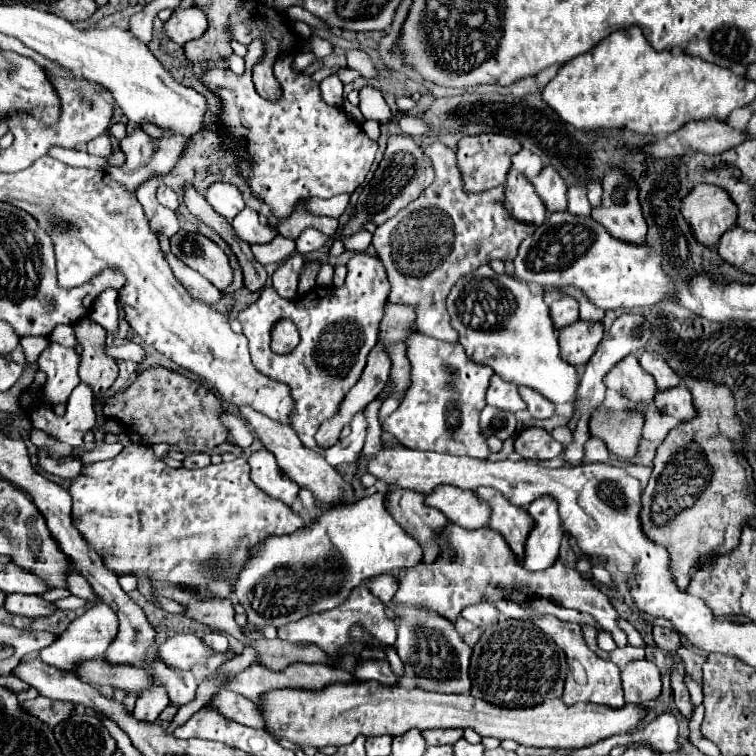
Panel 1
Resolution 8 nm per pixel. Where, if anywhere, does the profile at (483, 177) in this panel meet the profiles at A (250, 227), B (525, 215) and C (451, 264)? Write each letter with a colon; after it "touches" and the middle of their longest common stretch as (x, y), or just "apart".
A: apart
B: touches (506, 176)
C: touches (463, 179)

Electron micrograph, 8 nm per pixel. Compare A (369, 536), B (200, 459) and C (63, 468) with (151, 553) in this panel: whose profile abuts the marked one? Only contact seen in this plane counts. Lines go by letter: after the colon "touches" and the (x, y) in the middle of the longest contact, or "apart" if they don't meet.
A: touches (254, 545)
B: touches (196, 468)
C: touches (78, 473)

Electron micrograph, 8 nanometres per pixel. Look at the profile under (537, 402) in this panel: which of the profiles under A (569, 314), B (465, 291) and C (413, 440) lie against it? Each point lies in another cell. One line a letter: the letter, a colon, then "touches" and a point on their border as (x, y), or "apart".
A: apart
B: touches (538, 392)
C: apart

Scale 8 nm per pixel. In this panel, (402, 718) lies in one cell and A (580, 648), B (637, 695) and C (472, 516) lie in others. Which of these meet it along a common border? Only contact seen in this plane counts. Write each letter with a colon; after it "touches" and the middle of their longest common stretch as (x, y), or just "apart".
A: touches (591, 703)
B: touches (634, 704)
C: apart

